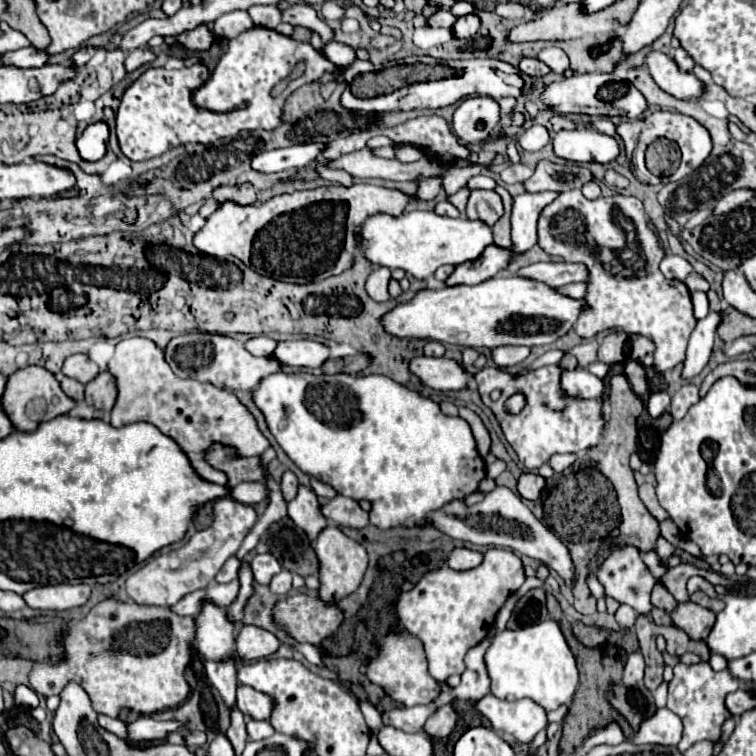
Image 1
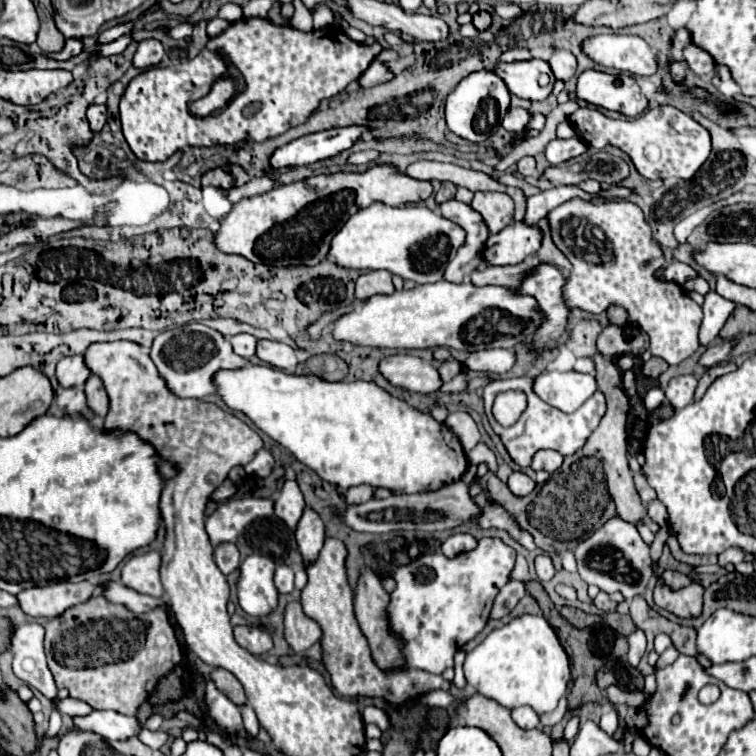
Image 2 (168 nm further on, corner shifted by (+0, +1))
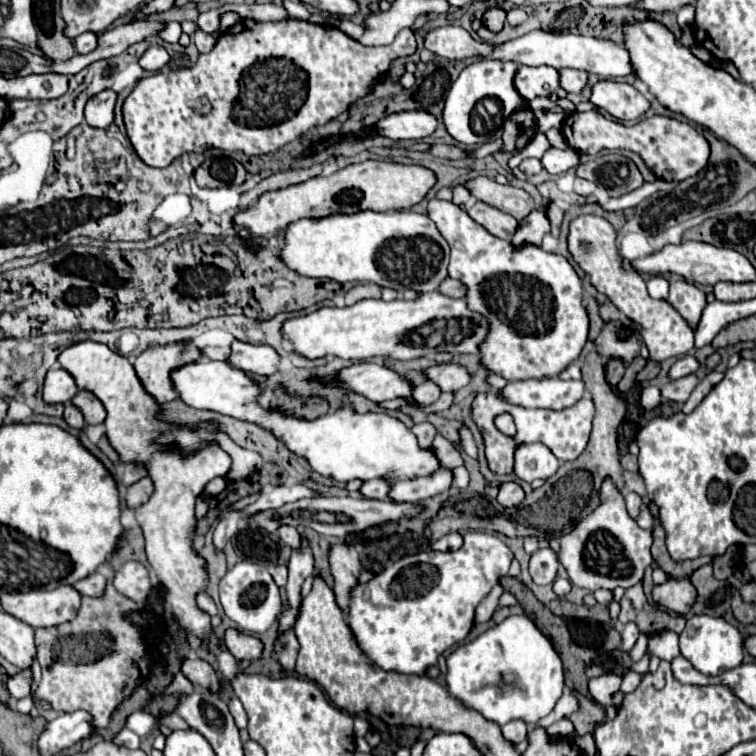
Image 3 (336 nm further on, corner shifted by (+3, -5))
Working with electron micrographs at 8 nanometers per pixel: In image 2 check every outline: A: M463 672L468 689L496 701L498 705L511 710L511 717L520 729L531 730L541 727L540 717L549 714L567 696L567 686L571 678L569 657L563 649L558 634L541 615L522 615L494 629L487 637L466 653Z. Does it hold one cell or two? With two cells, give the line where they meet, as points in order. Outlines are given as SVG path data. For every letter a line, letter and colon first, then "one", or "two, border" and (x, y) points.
A: two, border (511, 710), (516, 706), (527, 705), (540, 716)

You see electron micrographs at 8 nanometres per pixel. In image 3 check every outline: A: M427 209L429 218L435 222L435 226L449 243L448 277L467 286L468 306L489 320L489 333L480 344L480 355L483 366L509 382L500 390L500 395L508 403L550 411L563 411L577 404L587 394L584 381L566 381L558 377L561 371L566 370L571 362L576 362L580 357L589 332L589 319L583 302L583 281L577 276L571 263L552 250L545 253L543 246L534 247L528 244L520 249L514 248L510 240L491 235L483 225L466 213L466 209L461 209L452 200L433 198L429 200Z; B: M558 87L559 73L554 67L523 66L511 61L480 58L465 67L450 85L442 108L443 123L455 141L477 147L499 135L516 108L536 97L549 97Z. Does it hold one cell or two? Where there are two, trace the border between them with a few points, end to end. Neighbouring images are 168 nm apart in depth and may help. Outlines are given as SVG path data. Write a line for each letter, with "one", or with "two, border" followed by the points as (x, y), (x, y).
A: two, border (557, 376), (526, 378), (509, 382)
B: two, border (518, 64), (513, 76), (513, 85), (526, 102)

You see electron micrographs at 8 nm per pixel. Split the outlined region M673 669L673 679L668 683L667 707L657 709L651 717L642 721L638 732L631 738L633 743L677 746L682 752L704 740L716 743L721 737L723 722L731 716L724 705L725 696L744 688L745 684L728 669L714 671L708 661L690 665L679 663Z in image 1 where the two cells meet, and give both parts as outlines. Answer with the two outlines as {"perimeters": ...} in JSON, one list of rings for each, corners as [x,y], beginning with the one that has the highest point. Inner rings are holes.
{"perimeters":[[[[708,661],[690,665],[679,663],[673,669],[673,679],[668,683],[667,707],[683,722],[684,729],[682,738],[677,745],[678,750],[686,752],[692,745],[704,740],[716,743],[721,737],[723,722],[731,716],[724,705],[725,696],[744,688],[745,684],[728,669],[714,671]]],[[[666,707],[657,709],[651,717],[645,718],[638,732],[631,739],[633,743],[639,745],[677,746],[682,738],[683,729],[684,726],[680,717]]]]}

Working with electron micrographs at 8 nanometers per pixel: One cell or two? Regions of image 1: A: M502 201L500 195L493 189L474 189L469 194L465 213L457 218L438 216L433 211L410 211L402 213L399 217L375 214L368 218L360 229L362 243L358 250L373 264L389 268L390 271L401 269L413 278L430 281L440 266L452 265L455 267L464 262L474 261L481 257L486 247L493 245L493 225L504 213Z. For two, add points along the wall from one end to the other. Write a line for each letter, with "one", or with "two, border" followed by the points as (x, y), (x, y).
A: two, border (463, 214), (471, 218), (480, 218), (492, 227)

